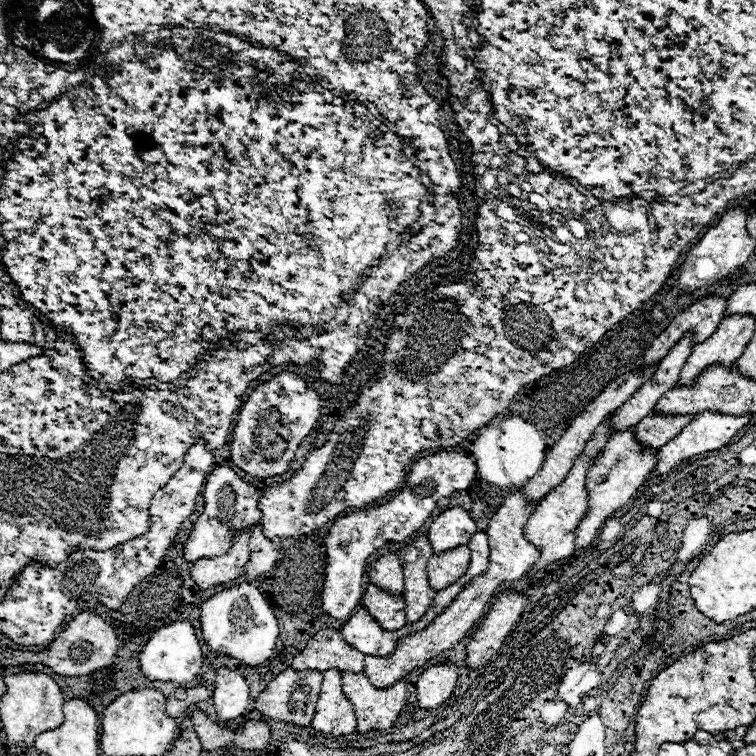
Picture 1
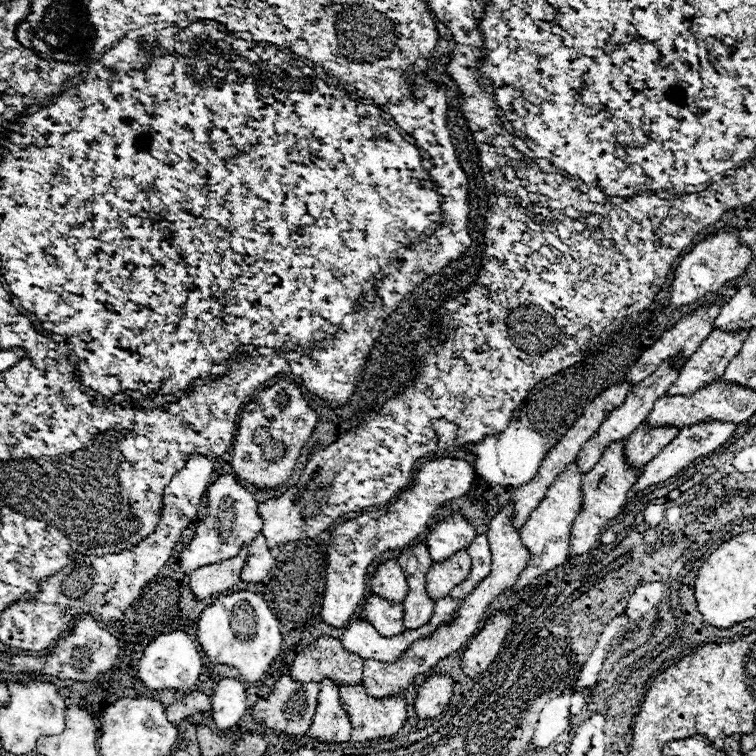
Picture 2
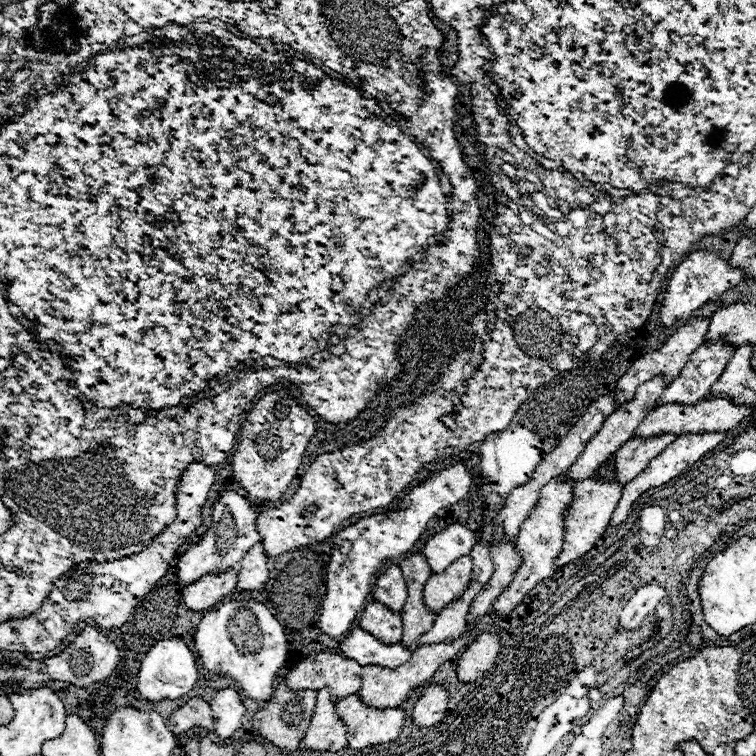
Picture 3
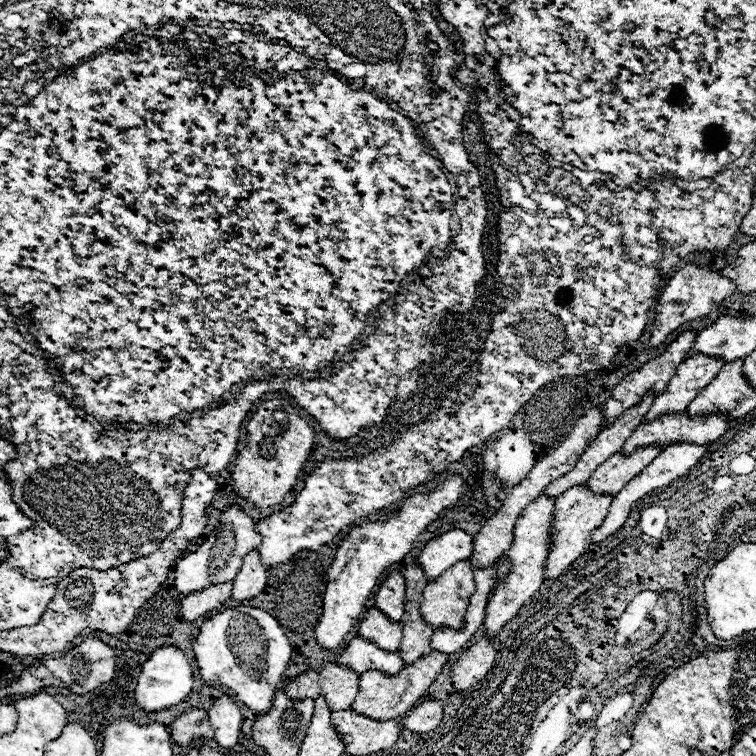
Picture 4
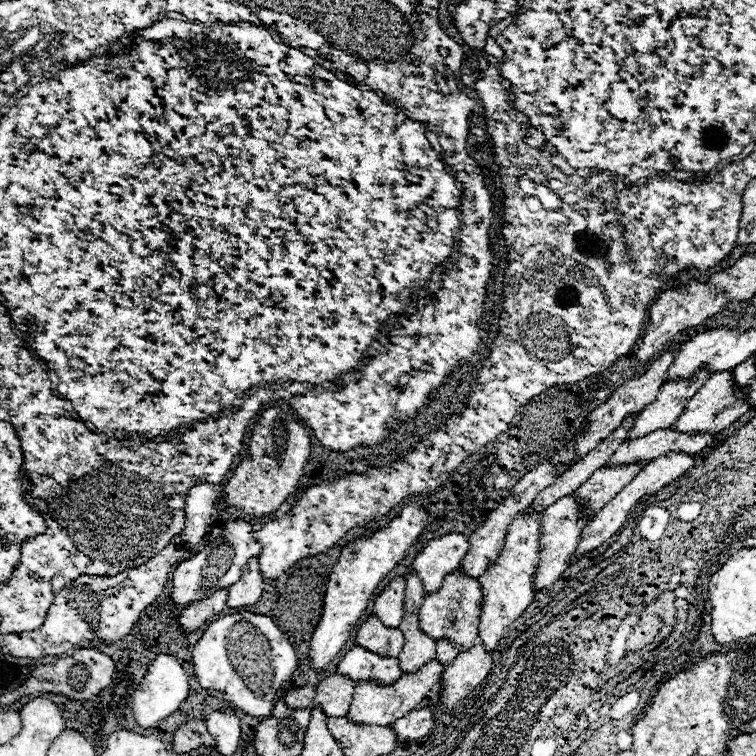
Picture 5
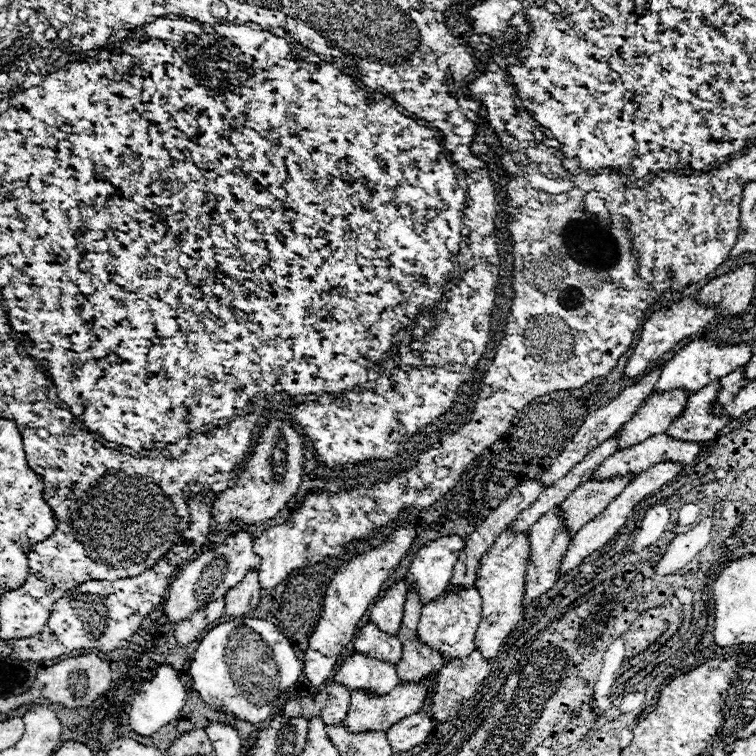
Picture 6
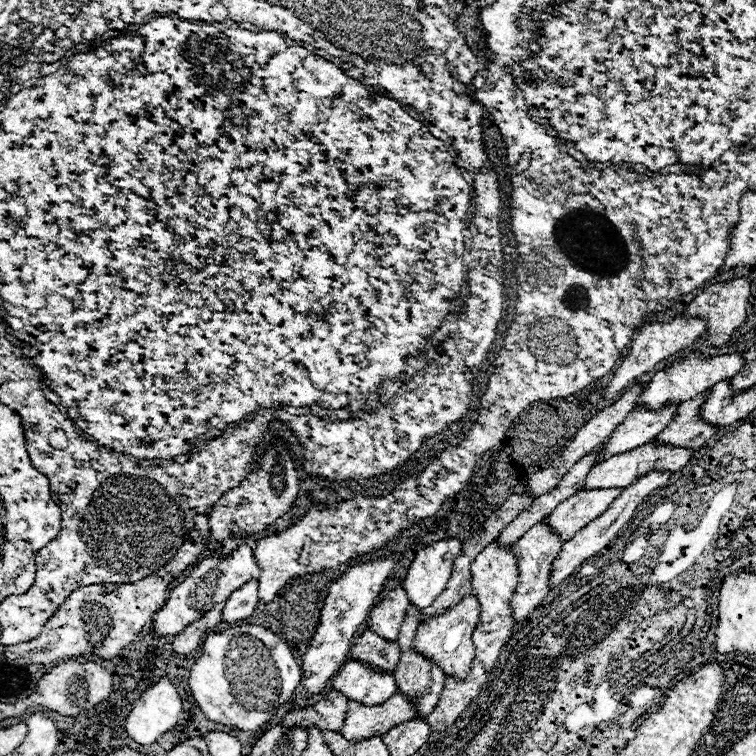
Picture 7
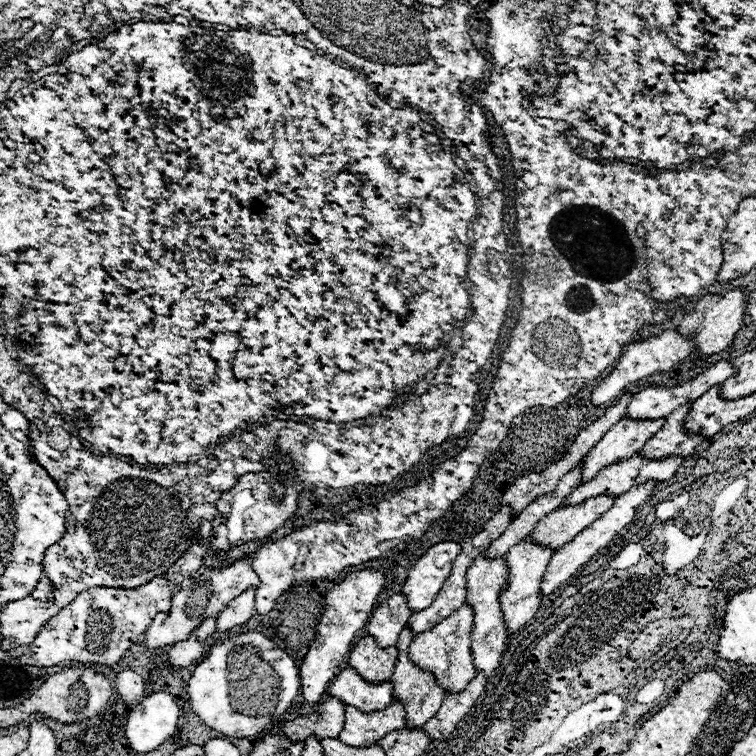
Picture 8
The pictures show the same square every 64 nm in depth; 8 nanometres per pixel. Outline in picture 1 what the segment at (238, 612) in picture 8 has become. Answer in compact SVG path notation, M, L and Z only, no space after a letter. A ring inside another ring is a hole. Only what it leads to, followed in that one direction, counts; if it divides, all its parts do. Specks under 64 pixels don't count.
M256 526L250 538L250 560L246 564L248 576L260 576L268 570L272 570L274 562L278 558L278 550L270 538L264 536L262 526Z

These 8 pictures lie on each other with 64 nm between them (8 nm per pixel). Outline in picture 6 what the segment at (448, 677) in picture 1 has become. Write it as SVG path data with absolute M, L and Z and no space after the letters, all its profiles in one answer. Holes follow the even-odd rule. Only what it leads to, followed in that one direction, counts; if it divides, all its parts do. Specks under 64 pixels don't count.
M418 712L396 722L388 730L388 742L394 750L408 752L414 746L422 744L430 732L432 732L432 716L426 712Z

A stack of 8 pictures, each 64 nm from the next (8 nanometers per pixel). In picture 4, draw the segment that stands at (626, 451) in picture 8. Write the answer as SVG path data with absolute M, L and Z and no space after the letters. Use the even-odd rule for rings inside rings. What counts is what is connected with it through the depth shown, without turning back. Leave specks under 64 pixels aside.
M692 356L684 364L680 364L678 372L668 382L666 390L654 400L650 410L646 412L644 420L654 420L658 414L666 412L682 412L688 408L688 404L718 376L722 370L724 360L710 358L710 356Z

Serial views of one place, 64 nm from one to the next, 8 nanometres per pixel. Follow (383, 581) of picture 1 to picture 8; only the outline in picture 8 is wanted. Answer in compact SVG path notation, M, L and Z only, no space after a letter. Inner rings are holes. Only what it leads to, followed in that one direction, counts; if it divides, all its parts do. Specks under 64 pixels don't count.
M402 592L392 594L388 600L384 600L380 606L374 608L368 624L368 632L376 638L376 642L382 648L394 646L398 642L402 626L408 622L410 616L412 612L406 604L404 594Z

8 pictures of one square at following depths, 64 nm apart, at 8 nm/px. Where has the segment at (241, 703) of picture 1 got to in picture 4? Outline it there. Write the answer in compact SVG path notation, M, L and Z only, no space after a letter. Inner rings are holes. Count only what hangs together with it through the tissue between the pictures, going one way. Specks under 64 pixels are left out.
M222 694L210 708L210 724L214 728L214 738L224 748L234 748L240 736L242 710L232 696Z

